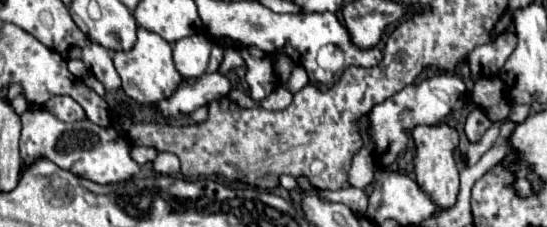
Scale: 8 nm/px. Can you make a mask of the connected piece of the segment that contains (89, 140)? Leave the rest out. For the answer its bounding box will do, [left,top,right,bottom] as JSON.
[21,110,139,184]

